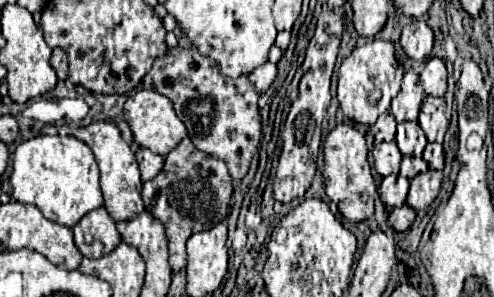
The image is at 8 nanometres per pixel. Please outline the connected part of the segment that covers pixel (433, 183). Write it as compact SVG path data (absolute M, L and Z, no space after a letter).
M427 170L419 176L415 176L411 180L411 188L409 188L409 196L407 196L407 204L415 210L421 210L425 206L429 206L441 190L443 182L442 171Z

